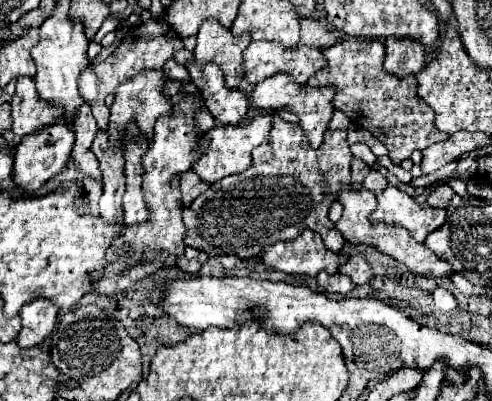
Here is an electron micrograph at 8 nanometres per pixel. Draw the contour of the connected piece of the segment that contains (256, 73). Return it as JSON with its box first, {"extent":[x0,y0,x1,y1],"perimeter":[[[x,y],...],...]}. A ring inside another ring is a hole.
{"extent":[244,42,326,84],"perimeter":[[[250,42],[244,50],[244,80],[258,84],[276,72],[288,72],[296,78],[296,84],[306,84],[308,78],[326,66],[326,58],[320,48],[282,48],[272,42]]]}

